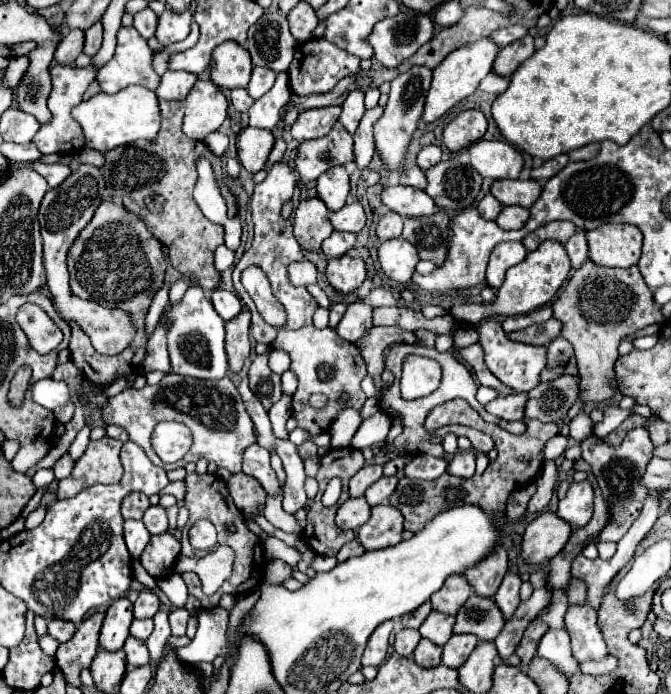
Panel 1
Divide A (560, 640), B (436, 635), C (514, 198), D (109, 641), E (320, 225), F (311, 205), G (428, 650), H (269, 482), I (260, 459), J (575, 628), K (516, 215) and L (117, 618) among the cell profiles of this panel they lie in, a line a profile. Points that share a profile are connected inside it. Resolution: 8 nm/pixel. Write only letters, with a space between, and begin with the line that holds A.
A
B
C
D L
E F
G
H I
J
K

